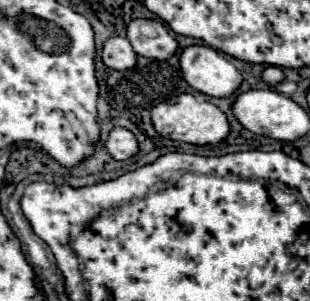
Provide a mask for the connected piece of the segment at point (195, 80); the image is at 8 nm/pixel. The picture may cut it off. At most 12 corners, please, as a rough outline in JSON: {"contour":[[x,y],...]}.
{"contour":[[208,45],[182,49],[186,83],[230,97],[238,69]]}

